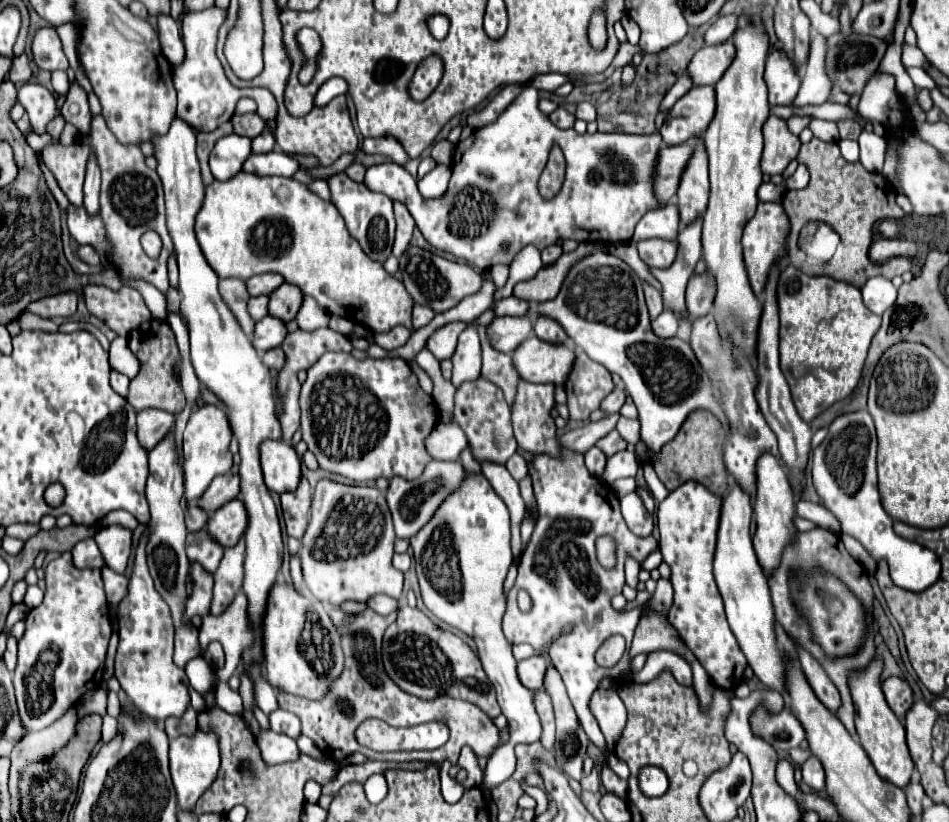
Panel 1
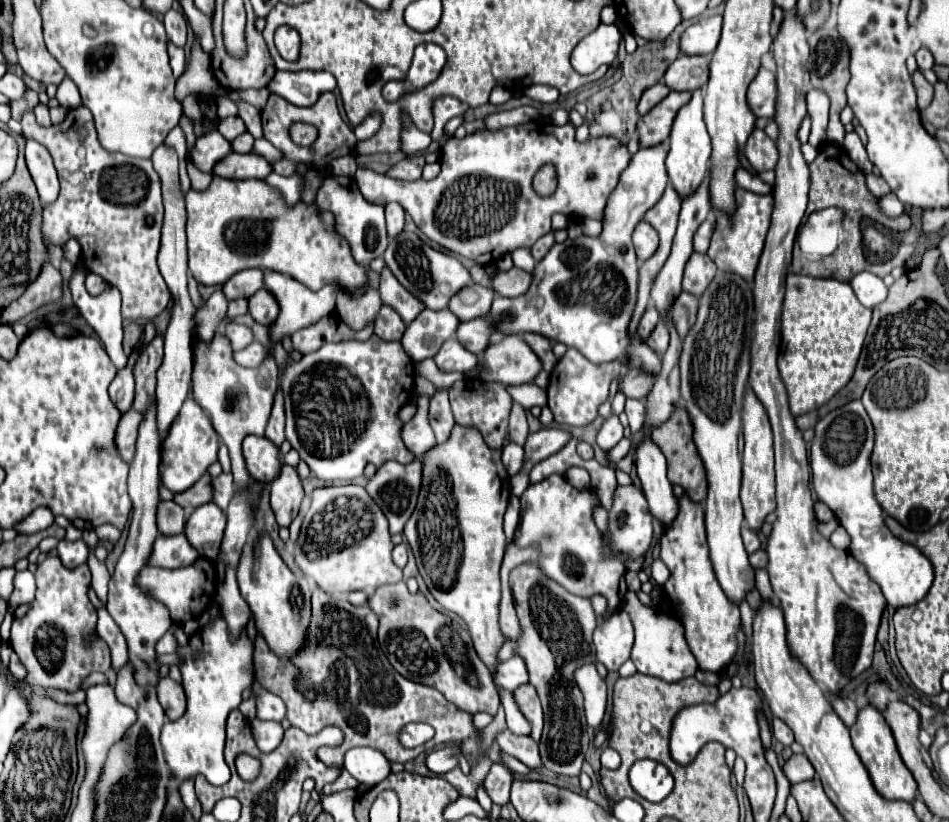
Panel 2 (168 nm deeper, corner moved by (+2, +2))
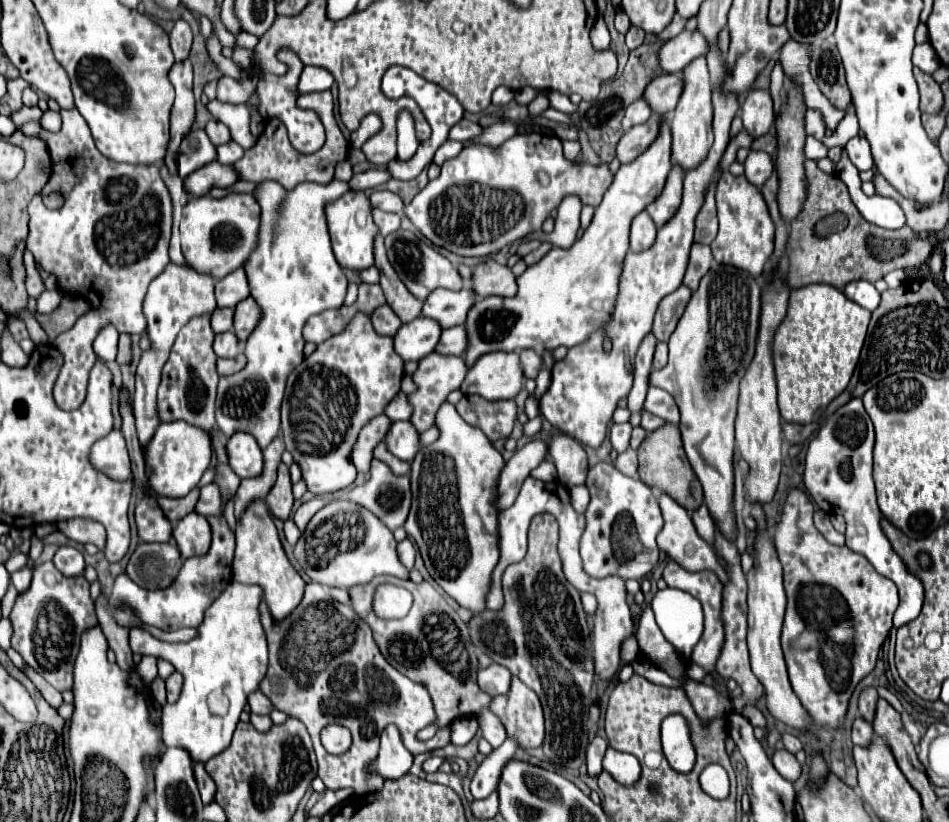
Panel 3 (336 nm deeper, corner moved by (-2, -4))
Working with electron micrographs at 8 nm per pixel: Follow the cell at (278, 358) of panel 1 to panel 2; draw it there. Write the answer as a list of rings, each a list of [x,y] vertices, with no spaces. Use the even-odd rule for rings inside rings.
[[[255,341],[249,347],[245,347],[243,351],[237,351],[235,361],[243,367],[259,367],[265,361],[265,355],[267,355],[267,349]]]

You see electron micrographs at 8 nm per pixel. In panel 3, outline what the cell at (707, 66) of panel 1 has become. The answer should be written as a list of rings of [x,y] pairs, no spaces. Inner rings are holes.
[[[679,73],[659,75],[645,87],[643,99],[651,107],[653,113],[667,115],[667,113],[671,113],[675,109],[675,105],[679,101],[681,85],[683,85],[683,81],[681,81]]]

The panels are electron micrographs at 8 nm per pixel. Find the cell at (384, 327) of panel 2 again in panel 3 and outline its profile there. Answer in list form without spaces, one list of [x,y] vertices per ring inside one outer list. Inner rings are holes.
[[[381,305],[373,311],[371,315],[371,321],[373,321],[373,327],[379,335],[387,335],[387,337],[393,337],[395,331],[401,327],[401,321],[399,317],[393,313],[393,309],[389,305]]]

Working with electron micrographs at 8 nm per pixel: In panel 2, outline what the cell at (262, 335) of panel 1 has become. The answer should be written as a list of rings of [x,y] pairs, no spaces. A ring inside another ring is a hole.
[[[231,323],[231,325],[225,327],[225,335],[229,337],[229,341],[231,341],[231,345],[233,345],[233,351],[241,351],[241,349],[245,349],[249,343],[255,341],[253,329],[247,327],[247,325]]]

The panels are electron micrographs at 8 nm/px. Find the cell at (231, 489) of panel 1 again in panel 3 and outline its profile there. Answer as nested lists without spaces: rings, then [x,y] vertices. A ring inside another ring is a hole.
[[[193,489],[189,495],[181,497],[181,499],[157,497],[157,503],[159,503],[159,507],[163,509],[165,517],[167,517],[171,523],[177,523],[177,521],[181,521],[187,513],[193,511],[193,507],[195,507],[195,503],[197,503],[197,497],[199,497],[199,489]]]

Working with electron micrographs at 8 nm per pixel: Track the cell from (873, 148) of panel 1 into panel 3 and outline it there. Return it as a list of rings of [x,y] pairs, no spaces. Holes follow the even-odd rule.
[[[857,135],[857,137],[849,139],[847,145],[845,145],[845,149],[847,149],[847,153],[849,153],[849,159],[853,161],[853,165],[855,165],[859,171],[873,169],[873,157],[871,157],[869,141],[867,141],[863,135]]]

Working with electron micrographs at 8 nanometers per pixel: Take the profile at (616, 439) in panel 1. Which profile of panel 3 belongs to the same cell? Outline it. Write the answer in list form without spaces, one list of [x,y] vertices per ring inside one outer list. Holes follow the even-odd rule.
[[[613,423],[609,429],[609,439],[611,445],[617,453],[623,453],[629,447],[629,439],[631,439],[631,423]]]

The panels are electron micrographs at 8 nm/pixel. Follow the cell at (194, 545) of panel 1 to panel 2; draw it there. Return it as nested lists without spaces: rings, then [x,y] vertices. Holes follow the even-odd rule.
[[[159,535],[153,545],[153,555],[149,559],[149,565],[177,569],[187,567],[189,563],[195,563],[201,555],[189,547],[189,541],[185,535]]]

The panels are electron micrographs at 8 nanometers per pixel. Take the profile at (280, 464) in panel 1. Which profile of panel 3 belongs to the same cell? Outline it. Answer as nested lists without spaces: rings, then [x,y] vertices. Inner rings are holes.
[[[233,433],[225,441],[229,467],[241,477],[257,477],[263,471],[263,455],[249,433]]]

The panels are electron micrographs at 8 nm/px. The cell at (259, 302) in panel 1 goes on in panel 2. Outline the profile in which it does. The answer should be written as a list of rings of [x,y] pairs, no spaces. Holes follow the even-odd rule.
[[[237,299],[237,301],[231,301],[231,303],[229,303],[229,311],[227,311],[227,315],[237,317],[237,315],[247,315],[247,313],[249,313],[247,299]]]

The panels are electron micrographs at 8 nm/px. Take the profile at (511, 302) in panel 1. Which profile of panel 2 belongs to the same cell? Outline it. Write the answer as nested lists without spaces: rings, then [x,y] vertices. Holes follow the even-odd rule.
[[[471,283],[469,287],[461,289],[449,303],[449,309],[461,319],[469,321],[475,317],[483,317],[489,313],[489,307],[493,305],[495,299],[493,287],[483,287],[477,283]]]

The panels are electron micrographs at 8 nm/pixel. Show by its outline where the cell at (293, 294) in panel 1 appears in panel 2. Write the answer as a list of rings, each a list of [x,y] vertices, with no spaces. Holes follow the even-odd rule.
[[[261,289],[249,299],[249,313],[251,317],[261,323],[261,325],[271,325],[275,323],[279,309],[277,309],[277,299],[273,297],[271,291]]]

